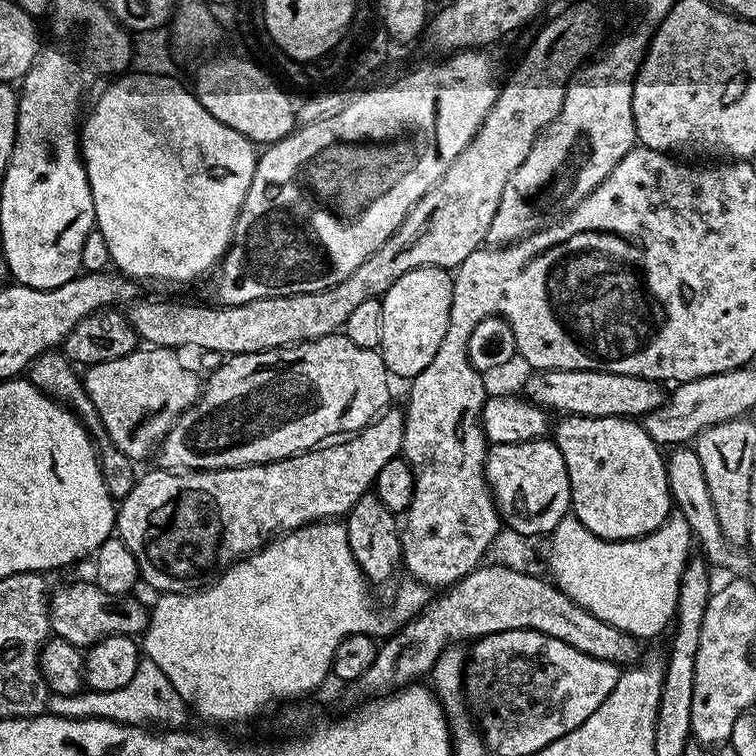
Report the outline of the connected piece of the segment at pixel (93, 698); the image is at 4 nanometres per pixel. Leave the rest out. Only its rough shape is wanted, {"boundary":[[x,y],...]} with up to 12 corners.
{"boundary":[[156,662],[112,691],[50,694],[49,715],[183,727],[190,709]]}

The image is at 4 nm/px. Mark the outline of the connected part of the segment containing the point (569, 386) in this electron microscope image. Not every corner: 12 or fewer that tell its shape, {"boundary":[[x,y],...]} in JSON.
{"boundary":[[536,370],[525,397],[563,415],[639,419],[661,405],[654,380]]}

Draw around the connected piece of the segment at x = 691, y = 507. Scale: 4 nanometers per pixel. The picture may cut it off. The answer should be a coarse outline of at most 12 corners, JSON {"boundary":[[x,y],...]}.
{"boundary":[[695,447],[667,453],[668,489],[703,559],[733,577],[752,560],[718,526]]}

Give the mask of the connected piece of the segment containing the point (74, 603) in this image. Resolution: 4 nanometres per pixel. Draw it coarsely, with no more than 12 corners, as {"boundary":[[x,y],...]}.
{"boundary":[[94,582],[51,593],[52,632],[87,650],[139,637],[150,608]]}

